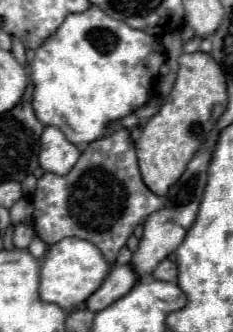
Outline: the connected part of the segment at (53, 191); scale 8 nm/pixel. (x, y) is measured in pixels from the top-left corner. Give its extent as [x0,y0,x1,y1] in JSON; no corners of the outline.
[33,127,163,263]

